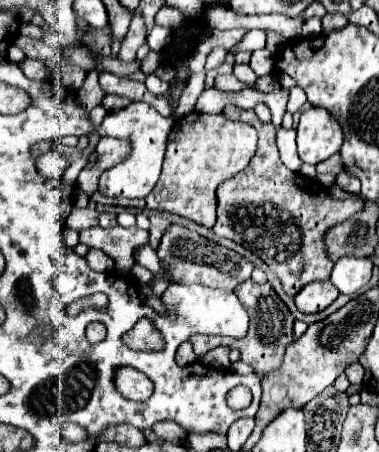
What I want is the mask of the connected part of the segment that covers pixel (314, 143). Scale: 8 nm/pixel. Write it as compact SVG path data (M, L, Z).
M309 108L299 118L297 128L297 152L307 164L319 164L337 154L343 144L341 126L335 118L321 108Z

